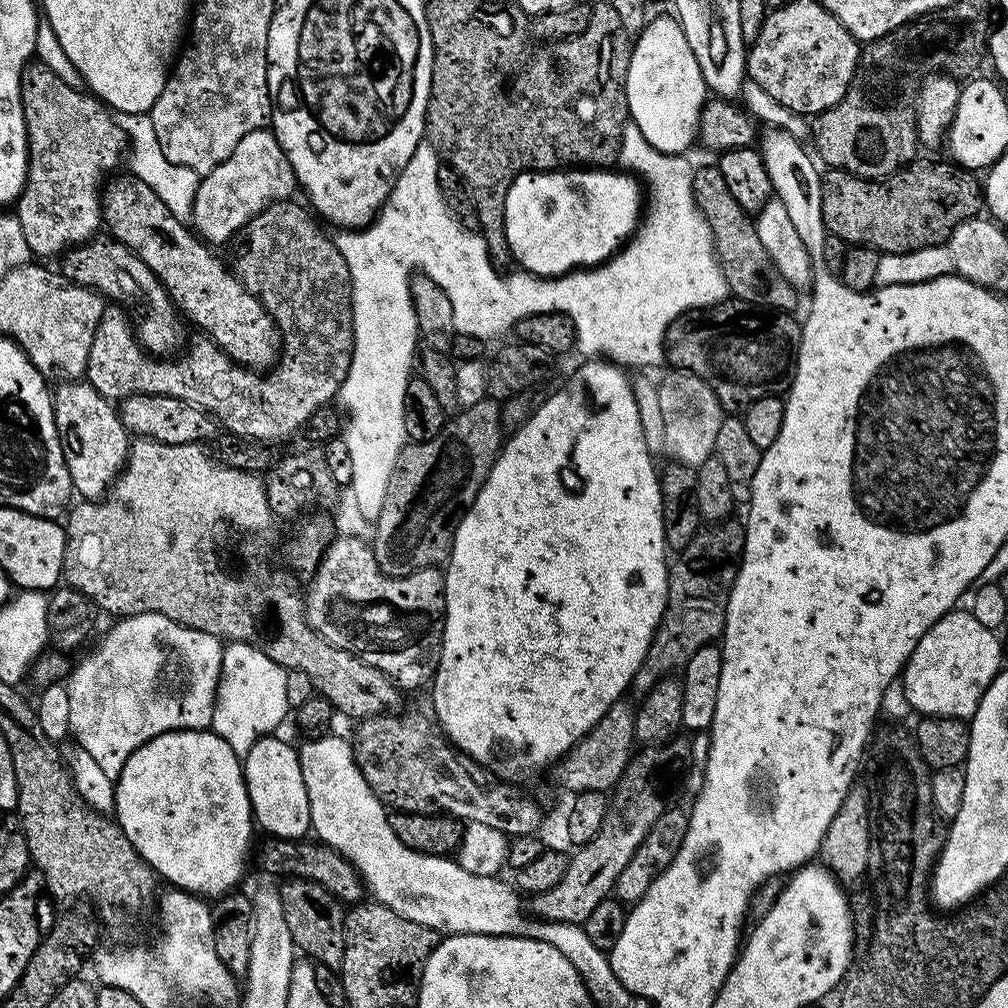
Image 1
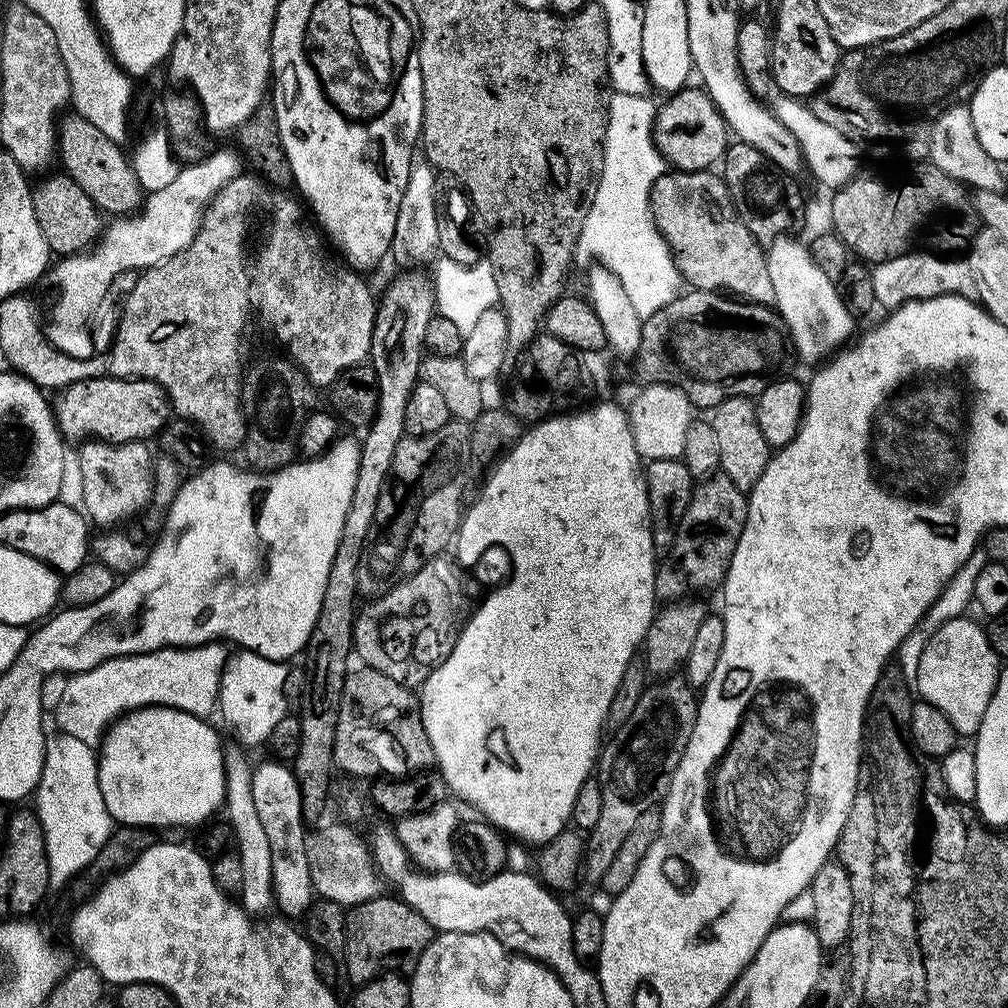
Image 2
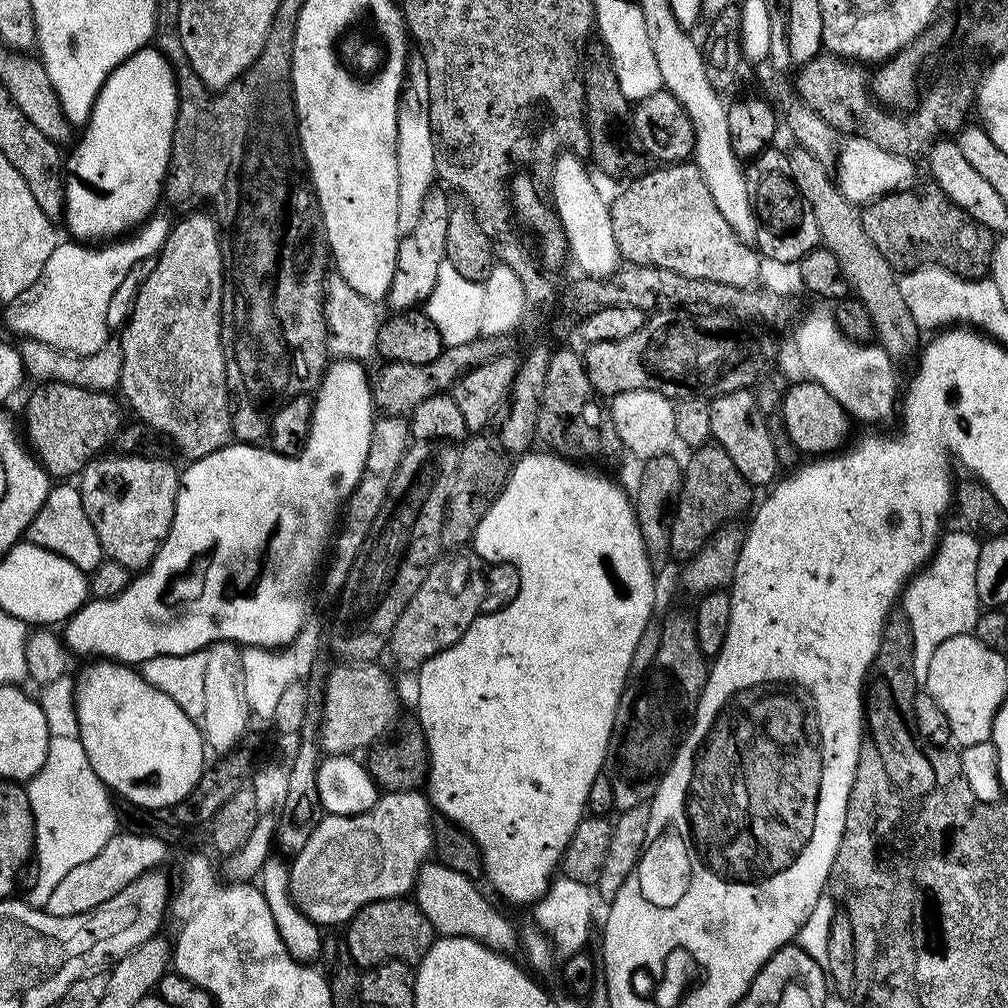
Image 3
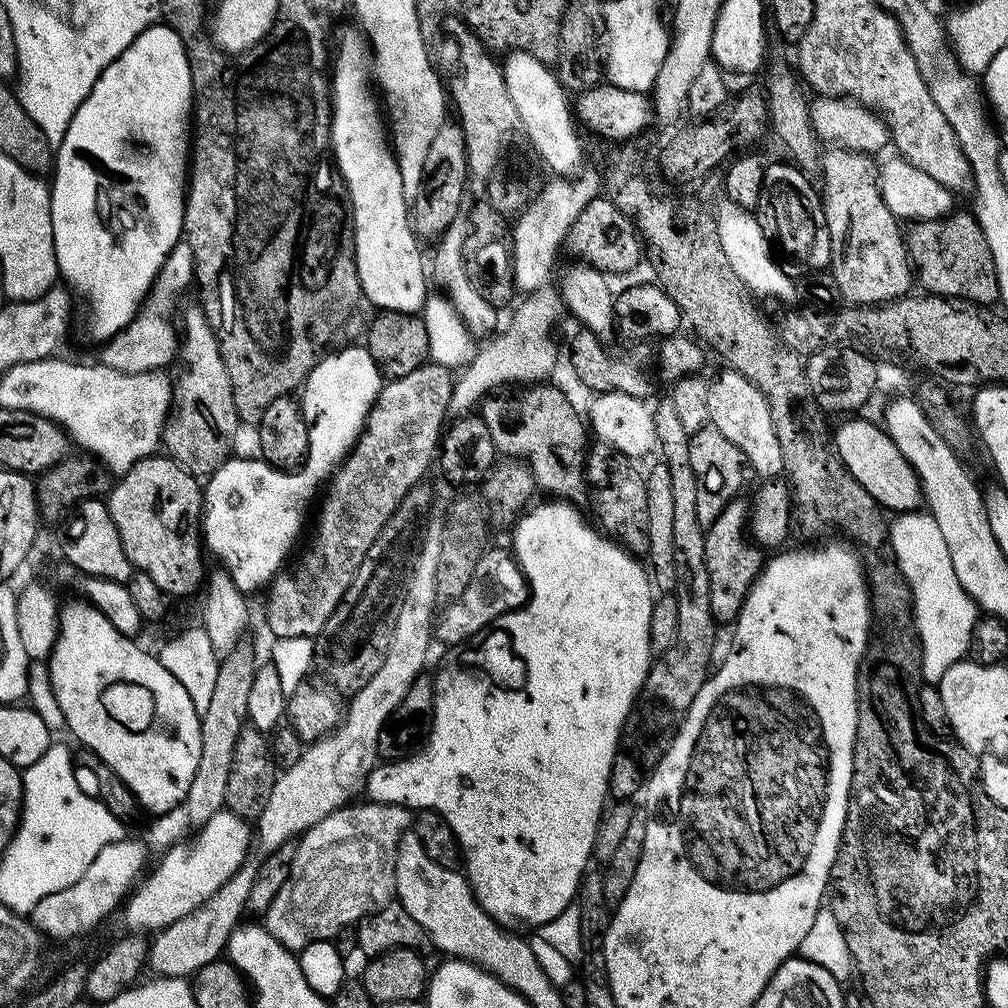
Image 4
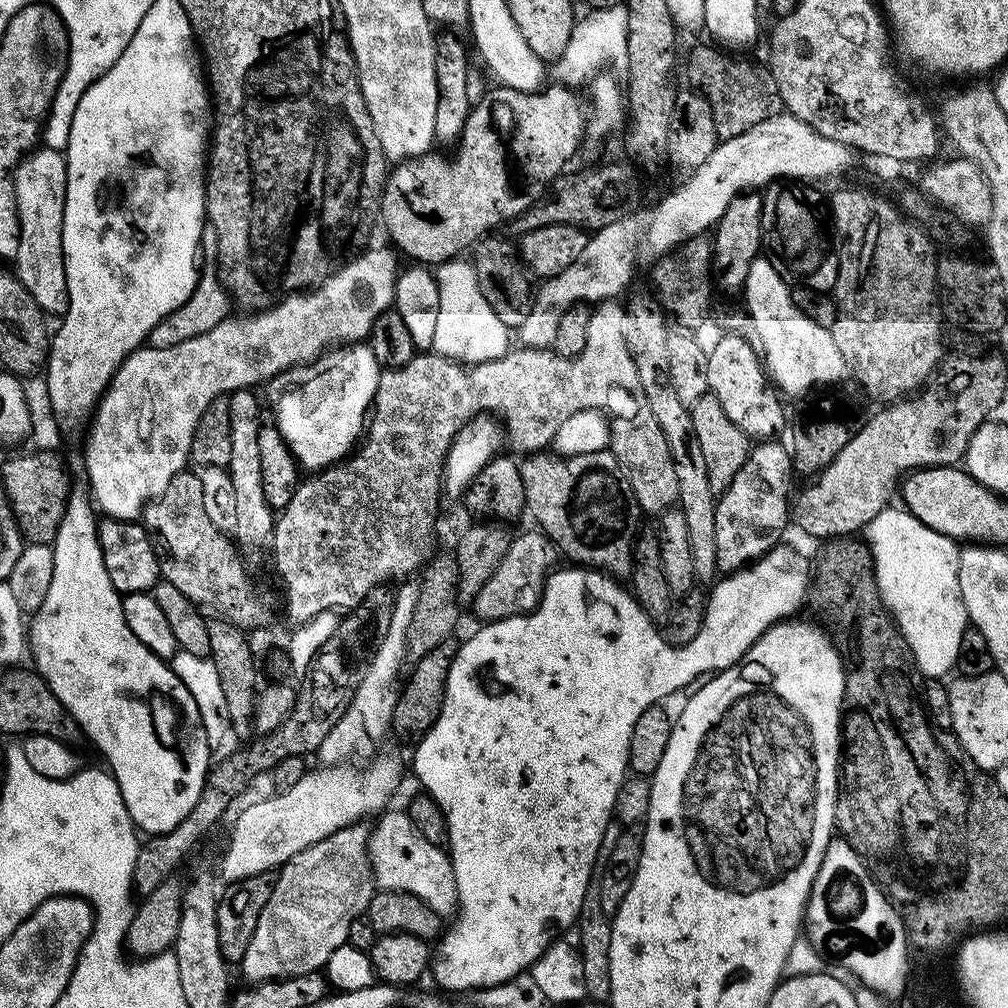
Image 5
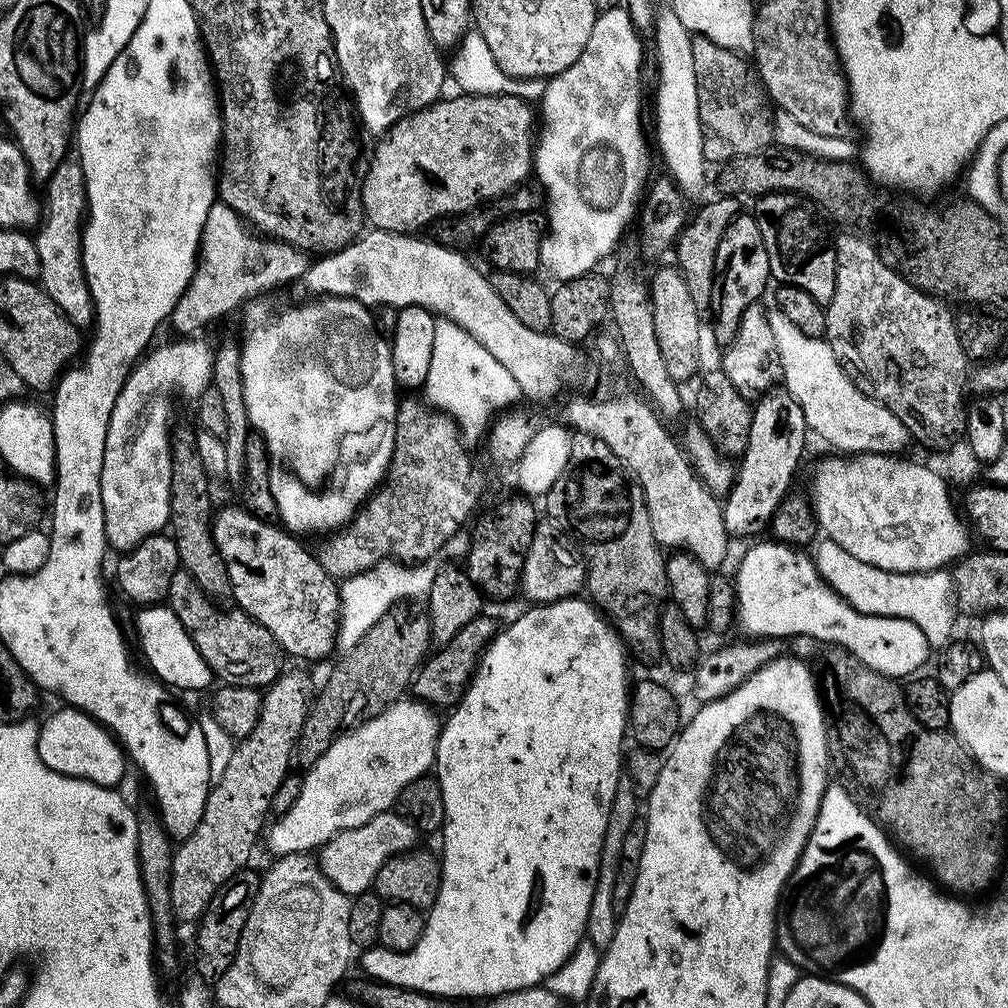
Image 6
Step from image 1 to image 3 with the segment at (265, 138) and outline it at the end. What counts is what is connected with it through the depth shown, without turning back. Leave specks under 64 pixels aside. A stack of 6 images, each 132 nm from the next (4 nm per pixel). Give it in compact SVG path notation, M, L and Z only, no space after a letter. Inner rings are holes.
M153 214L131 234L108 242L112 244L105 248L88 248L92 246L84 242L57 243L34 286L18 294L18 298L5 307L8 308L4 312L5 326L17 332L17 337L49 344L59 352L80 356L97 353L110 338L108 312L120 283L139 260L151 261L159 253L168 237L169 227L170 220Z

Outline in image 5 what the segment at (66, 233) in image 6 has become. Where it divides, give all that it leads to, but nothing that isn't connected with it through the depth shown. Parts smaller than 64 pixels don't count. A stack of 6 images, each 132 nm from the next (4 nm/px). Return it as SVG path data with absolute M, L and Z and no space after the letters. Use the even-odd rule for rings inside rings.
M37 147L16 167L16 213L20 219L20 241L14 275L49 317L63 317L68 309L66 266L62 254L62 218L66 206L68 158L53 148Z

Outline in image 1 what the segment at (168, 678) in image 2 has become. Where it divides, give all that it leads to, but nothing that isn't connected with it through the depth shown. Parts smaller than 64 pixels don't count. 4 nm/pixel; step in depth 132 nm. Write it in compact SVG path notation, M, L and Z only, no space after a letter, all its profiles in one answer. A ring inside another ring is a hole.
M143 612L137 616L126 616L117 619L113 624L116 625L101 638L100 645L77 668L75 665L71 669L66 683L70 694L71 739L79 744L82 750L86 750L86 754L90 754L90 758L94 758L94 762L98 762L98 767L106 774L106 778L110 778L114 782L119 778L126 758L130 758L130 754L134 754L134 750L138 750L146 742L154 739L155 736L161 736L167 732L181 732L182 730L211 729L225 645L214 634L206 634L193 628L187 628L162 614L154 614L153 612Z

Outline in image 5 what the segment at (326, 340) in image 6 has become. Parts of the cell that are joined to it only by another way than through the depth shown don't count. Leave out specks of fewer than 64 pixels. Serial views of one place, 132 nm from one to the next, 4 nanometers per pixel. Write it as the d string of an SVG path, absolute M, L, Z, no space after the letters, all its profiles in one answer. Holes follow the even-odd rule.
M348 342L317 356L303 369L309 380L308 392L292 392L288 372L279 372L267 381L268 400L276 411L274 423L301 469L327 468L357 447L366 428L381 371L374 350L367 343Z

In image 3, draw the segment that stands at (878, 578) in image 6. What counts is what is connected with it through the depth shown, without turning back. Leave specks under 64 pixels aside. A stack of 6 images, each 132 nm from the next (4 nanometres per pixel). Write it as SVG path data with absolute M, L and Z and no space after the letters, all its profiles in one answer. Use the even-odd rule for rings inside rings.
M967 530L947 533L946 538L941 539L930 563L919 574L911 577L910 583L905 587L902 596L904 609L912 637L914 638L914 678L917 685L923 686L930 672L930 658L934 658L934 650L946 642L946 638L955 636L967 636L975 633L976 623L982 611L978 602L978 590L974 586L974 574L978 574L978 554L981 541L973 533Z

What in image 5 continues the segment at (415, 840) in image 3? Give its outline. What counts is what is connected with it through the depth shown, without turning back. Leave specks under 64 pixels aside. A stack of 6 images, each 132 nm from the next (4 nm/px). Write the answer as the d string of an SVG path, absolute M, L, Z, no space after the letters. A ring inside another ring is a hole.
M364 822L351 824L320 842L314 842L306 850L294 854L294 858L279 869L272 881L270 898L266 906L262 906L262 914L258 914L254 938L250 938L250 946L246 946L246 954L238 965L239 971L244 971L245 981L285 980L321 971L327 965L330 954L334 954L338 946L348 943L350 922L361 919L367 913L368 904L377 891L376 882L372 879L372 863L368 861L370 828L366 825Z

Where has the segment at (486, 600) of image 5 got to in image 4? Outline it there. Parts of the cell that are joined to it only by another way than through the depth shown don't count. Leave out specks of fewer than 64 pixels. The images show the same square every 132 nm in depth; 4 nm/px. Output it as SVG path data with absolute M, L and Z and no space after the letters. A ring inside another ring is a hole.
M492 546L481 552L476 568L467 577L464 587L459 589L457 596L460 597L453 604L446 605L441 612L439 609L434 620L434 636L437 641L440 639L447 646L459 646L483 632L502 614L524 607L530 595L528 580L515 555L507 547L504 548Z

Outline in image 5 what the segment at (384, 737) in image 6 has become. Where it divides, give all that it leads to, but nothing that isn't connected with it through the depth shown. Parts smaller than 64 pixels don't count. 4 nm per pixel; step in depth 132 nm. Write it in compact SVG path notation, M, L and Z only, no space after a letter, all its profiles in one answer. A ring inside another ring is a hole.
M379 756L371 761L373 764L365 772L355 772L352 766L320 766L317 767L317 772L308 770L286 793L272 794L269 800L260 800L257 804L242 809L236 825L232 828L228 849L220 860L220 876L224 882L250 878L254 874L279 869L290 858L294 858L294 854L306 850L314 842L320 842L322 838L346 826L361 823L368 818L364 816L375 817L383 813L391 805L388 803L391 802L392 795L400 784L400 764L392 756Z

